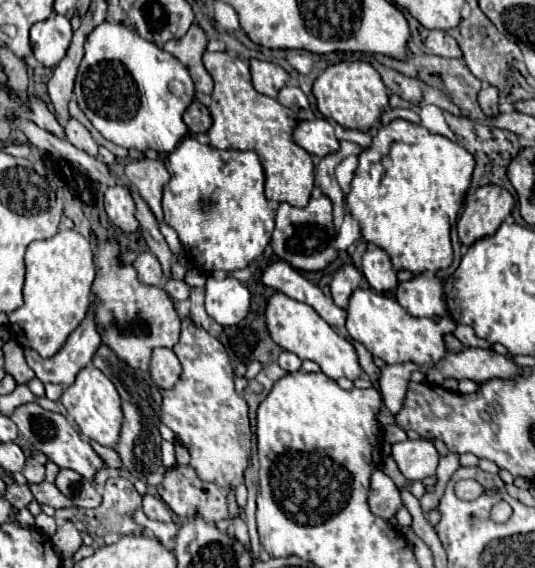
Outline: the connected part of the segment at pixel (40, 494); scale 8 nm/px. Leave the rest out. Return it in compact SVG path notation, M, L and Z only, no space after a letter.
M43 481L43 483L39 483L39 485L29 485L29 489L33 491L35 501L39 501L39 503L51 505L51 507L55 507L55 509L59 509L59 507L69 507L69 505L71 505L71 501L69 501L53 483L49 483L49 481Z

